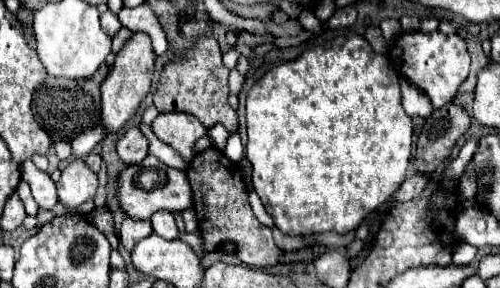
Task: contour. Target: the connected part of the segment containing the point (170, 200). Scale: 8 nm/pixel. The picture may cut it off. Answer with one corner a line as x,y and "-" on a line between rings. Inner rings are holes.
147,155
141,165
129,165
121,173
121,189
119,189
121,209
133,219
151,219
151,215
159,209
165,211
183,211
191,207
191,187
187,181
187,173
167,167
155,157

